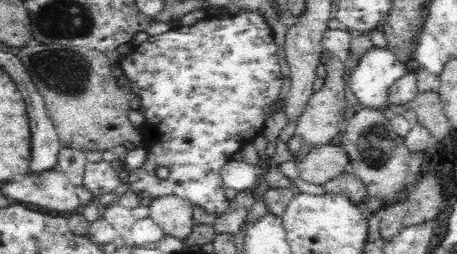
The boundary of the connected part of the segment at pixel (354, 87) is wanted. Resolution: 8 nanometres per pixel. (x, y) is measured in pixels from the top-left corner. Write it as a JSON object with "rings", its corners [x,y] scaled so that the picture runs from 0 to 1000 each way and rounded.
{"rings":[[[816,185],[801,201],[768,280],[768,402],[845,445],[853,421],[851,354],[882,295],[888,260],[849,193]]]}

